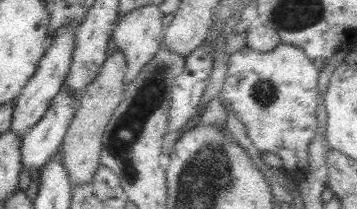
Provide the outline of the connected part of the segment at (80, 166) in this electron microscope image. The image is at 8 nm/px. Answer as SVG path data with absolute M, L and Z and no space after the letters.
M117 48L104 60L100 73L85 87L80 98L80 107L75 111L72 122L68 126L64 143L62 143L58 157L66 169L70 183L75 185L88 185L99 169L100 151L106 126L110 122L116 108L121 103L125 90L124 76L126 73L126 60L124 54Z

